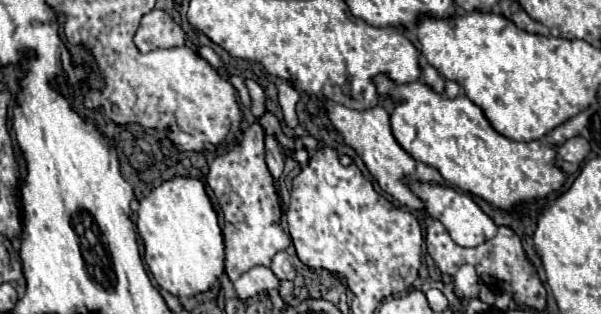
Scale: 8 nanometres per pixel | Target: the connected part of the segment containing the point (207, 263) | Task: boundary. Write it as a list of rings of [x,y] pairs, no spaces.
[[[173,177],[139,201],[137,233],[145,245],[145,261],[161,289],[175,297],[193,297],[207,291],[224,274],[224,238],[217,213],[197,177]]]

